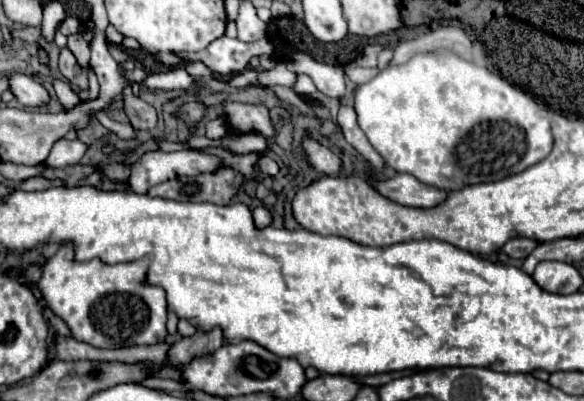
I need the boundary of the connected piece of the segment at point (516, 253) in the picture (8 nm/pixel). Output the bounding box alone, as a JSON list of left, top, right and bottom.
[500,237,538,259]

